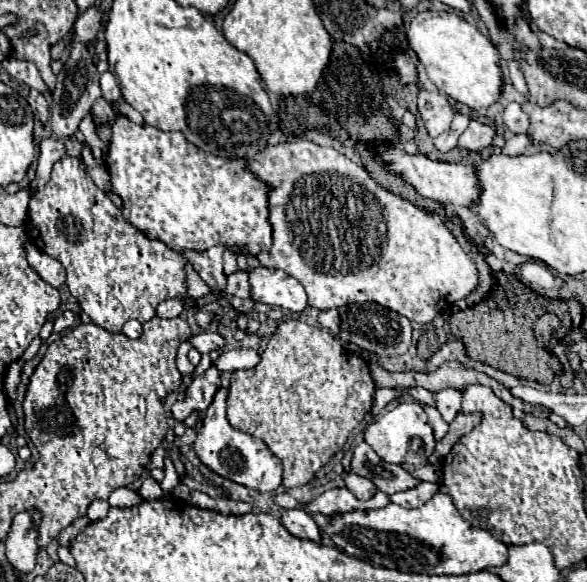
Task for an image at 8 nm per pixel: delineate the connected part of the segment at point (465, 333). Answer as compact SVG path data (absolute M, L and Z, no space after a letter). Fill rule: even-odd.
M494 273L494 279L496 279L494 287L488 291L488 295L480 303L464 311L464 319L450 319L450 329L452 329L450 335L460 337L464 341L468 357L488 363L520 379L550 385L563 365L557 357L552 355L552 349L544 349L536 341L534 321L540 317L540 297L536 295L536 303L534 303L534 291L518 283L516 279L514 283L510 283L506 273L498 273L498 275ZM502 283L510 285L510 291L514 291L514 299L508 301L506 291L500 287ZM518 301L524 301L524 303L518 303Z

